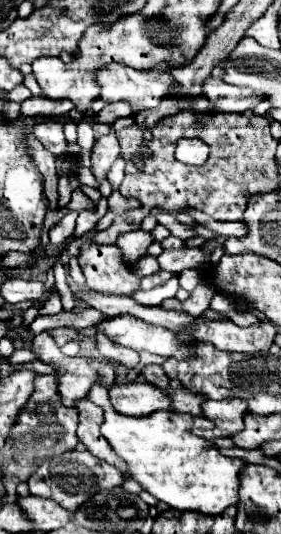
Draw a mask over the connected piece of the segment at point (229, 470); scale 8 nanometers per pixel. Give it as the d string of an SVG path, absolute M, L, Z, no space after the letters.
M101 379L94 383L88 400L105 410L101 433L113 451L127 463L129 477L137 479L153 497L167 503L171 509L199 511L205 515L219 515L227 507L239 503L239 475L247 463L221 455L211 441L205 441L191 431L193 427L213 429L213 421L175 411L155 411L141 419L125 417L111 407Z

